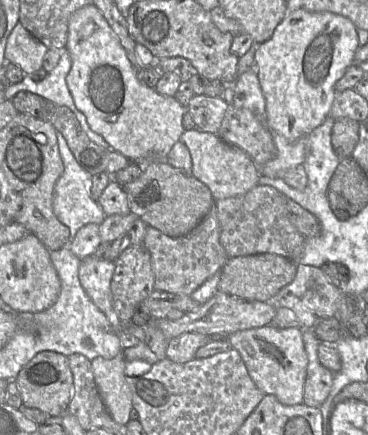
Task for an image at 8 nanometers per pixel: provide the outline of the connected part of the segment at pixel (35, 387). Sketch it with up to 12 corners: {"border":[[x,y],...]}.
{"border":[[37,353],[16,383],[25,407],[68,413],[67,356]]}

